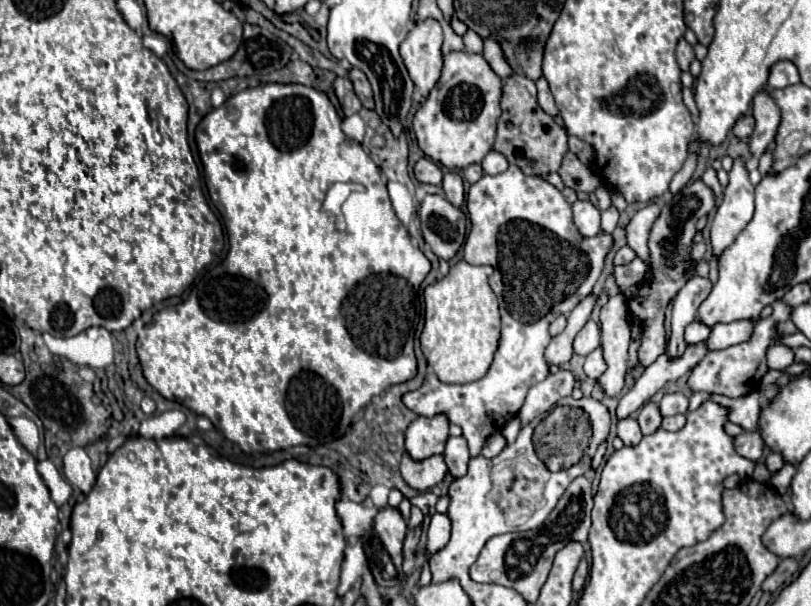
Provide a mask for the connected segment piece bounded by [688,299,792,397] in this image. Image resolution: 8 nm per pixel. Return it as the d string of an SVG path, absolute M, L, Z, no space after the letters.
M782 299L772 303L772 315L758 321L752 333L752 339L748 343L740 343L734 347L728 347L724 351L708 351L706 357L692 369L692 375L688 379L688 385L692 391L706 391L706 393L720 393L726 397L742 397L750 391L758 391L760 389L760 381L768 371L768 361L766 361L766 351L776 345L782 343L782 331L776 329L778 323L786 323L790 319L792 307L786 305Z

